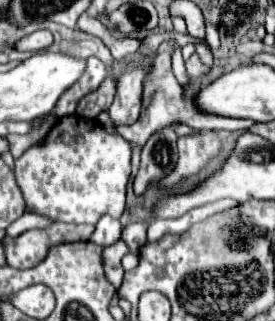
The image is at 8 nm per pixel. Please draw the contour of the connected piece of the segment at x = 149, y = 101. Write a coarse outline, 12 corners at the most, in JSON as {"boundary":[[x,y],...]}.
{"boundary":[[158,52],[132,126],[116,128],[138,146],[174,122],[200,130],[250,132],[252,120],[204,114]]}

